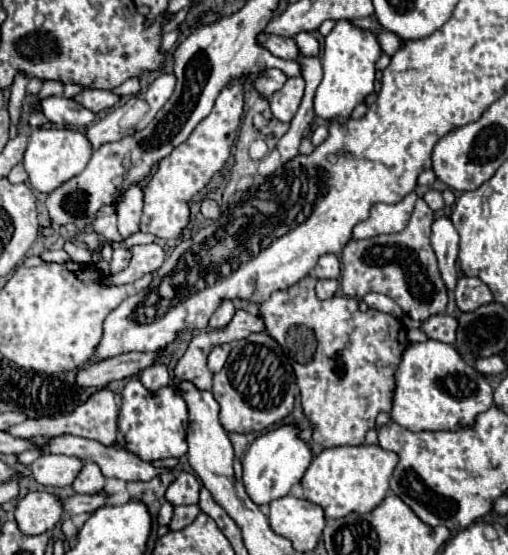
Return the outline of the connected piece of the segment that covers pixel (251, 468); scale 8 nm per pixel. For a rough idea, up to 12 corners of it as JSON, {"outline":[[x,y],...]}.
{"outline":[[286,423],[242,459],[248,497],[264,505],[300,483],[312,449]]}

